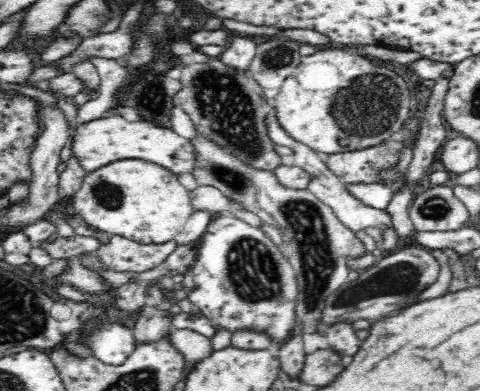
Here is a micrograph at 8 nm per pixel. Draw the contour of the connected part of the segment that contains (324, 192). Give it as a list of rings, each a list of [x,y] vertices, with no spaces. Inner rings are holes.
[[[272,108],[270,113],[266,113],[266,132],[270,139],[276,143],[276,145],[283,145],[284,147],[289,147],[292,150],[292,155],[290,155],[290,160],[293,165],[301,167],[306,173],[310,174],[311,180],[308,184],[308,189],[318,197],[320,201],[326,203],[331,207],[331,210],[336,214],[336,217],[353,232],[360,231],[360,229],[366,229],[366,227],[388,227],[392,225],[392,216],[386,212],[386,210],[378,210],[372,207],[368,207],[360,200],[356,200],[354,196],[350,195],[350,192],[344,188],[342,180],[334,173],[328,169],[328,166],[320,159],[318,151],[315,151],[311,147],[296,141],[280,124],[278,118],[276,117],[275,109]]]

